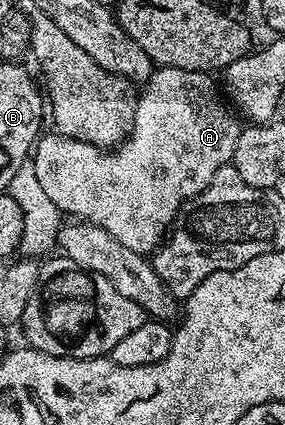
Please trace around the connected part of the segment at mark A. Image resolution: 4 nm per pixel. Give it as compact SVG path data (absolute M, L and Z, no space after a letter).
M157 67L155 71L152 73L151 79L149 79L144 85L144 93L139 93L138 99L136 100L136 113L134 114L134 118L132 119L132 132L128 136L128 139L124 141L123 144L119 145L115 150L112 151L105 151L105 149L102 148L96 148L93 144L86 144L84 142L78 142L74 138L70 138L66 134L51 134L52 136L47 136L47 134L41 135L39 139L37 139L35 145L34 145L34 151L30 157L30 163L32 165L32 169L34 170L34 174L38 174L38 183L42 186L42 190L46 190L47 196L50 198L50 202L54 202L54 206L58 206L58 210L62 214L67 214L68 212L70 215L69 217L75 218L77 221L80 222L87 222L89 224L93 224L94 226L100 226L102 230L106 230L106 234L114 234L114 238L118 238L118 242L122 242L122 246L130 246L130 250L134 250L135 252L141 253L141 254L152 254L155 253L156 249L160 247L161 244L164 243L170 229L172 226L172 221L176 218L176 212L177 210L182 207L183 204L190 198L194 198L198 194L202 194L202 190L206 190L206 186L210 186L210 178L214 178L214 174L218 174L218 170L222 166L226 166L227 164L232 163L232 155L234 154L234 146L238 142L238 138L240 137L240 133L242 131L241 125L236 125L237 117L233 115L233 113L230 111L229 105L225 103L225 101L222 99L221 93L218 91L216 93L216 88L214 85L212 85L212 79L213 77L209 75L207 72L191 72L190 70L184 70L184 69L176 69L171 67Z

